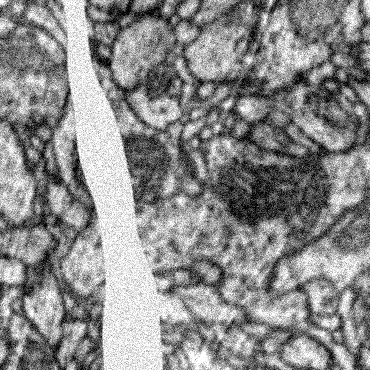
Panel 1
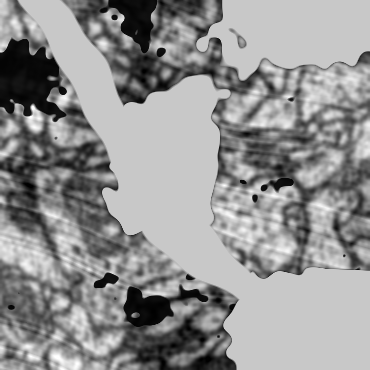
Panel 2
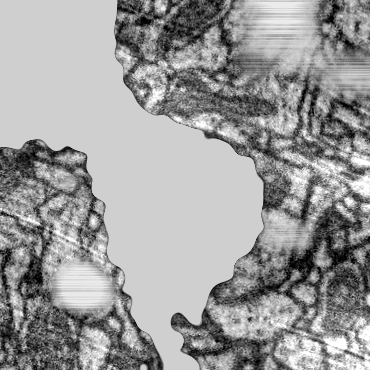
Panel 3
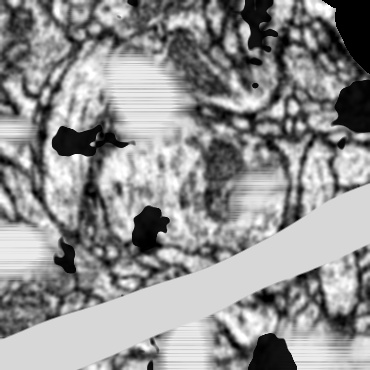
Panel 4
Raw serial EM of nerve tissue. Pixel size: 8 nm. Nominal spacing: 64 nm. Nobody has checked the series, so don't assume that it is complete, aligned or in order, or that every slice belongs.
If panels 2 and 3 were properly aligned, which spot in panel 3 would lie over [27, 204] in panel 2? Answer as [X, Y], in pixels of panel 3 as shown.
[325, 198]

